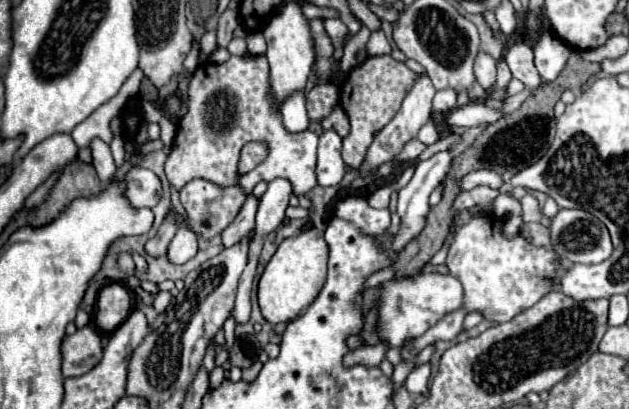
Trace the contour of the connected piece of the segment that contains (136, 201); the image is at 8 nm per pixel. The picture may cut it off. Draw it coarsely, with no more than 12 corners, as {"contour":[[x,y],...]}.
{"contour":[[145,167],[125,173],[133,207],[155,207],[161,199],[159,177]]}

